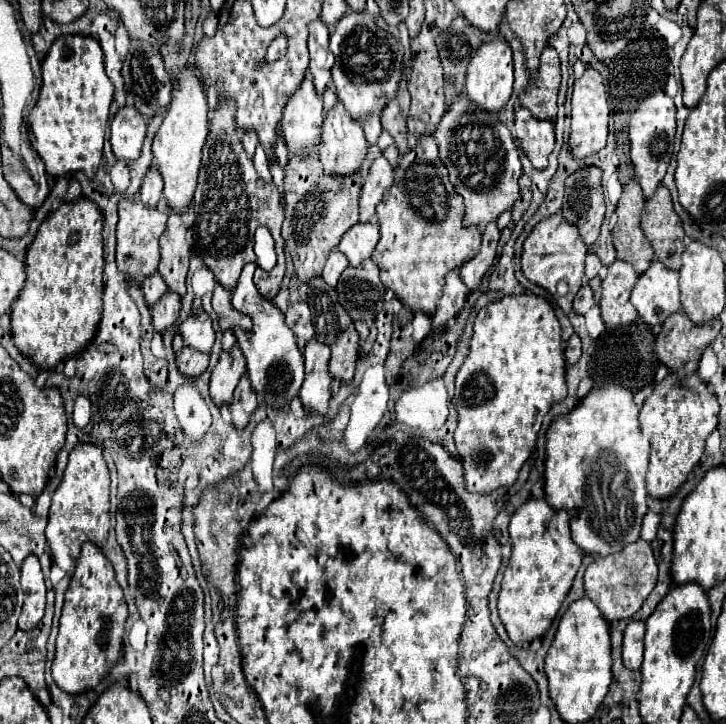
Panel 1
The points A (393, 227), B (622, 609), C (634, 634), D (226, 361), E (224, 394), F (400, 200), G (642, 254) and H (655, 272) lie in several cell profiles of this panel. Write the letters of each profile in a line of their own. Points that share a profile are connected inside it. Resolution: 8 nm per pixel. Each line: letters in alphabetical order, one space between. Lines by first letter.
A F
B
C
D E
G
H

